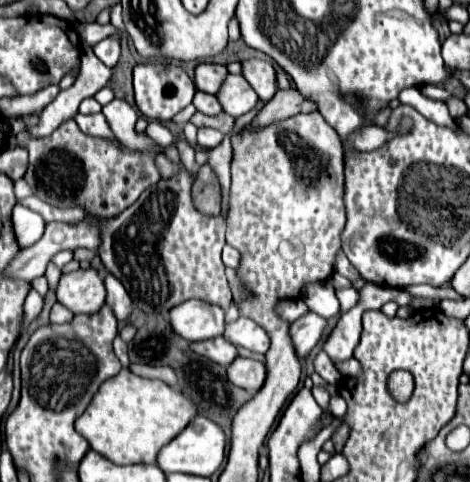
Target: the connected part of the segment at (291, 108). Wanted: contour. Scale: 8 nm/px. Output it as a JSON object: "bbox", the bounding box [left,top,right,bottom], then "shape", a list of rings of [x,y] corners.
{"bbox":[246,89,316,129],"shape":[[[288,89],[288,91],[278,91],[276,97],[272,101],[268,101],[258,115],[254,117],[254,121],[250,125],[246,125],[246,129],[258,129],[258,127],[266,127],[270,123],[276,121],[284,121],[288,117],[294,117],[298,113],[310,113],[314,111],[316,105],[310,103],[308,99],[304,99],[296,89]]]}

